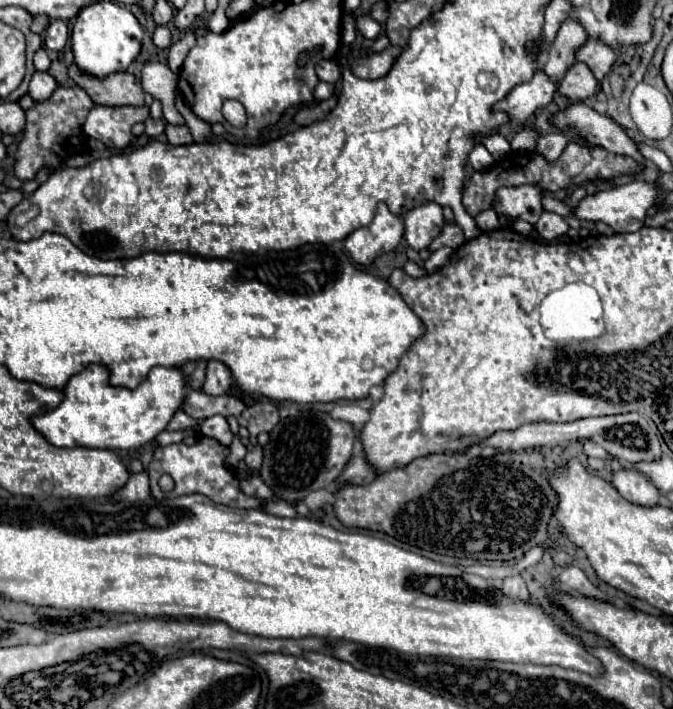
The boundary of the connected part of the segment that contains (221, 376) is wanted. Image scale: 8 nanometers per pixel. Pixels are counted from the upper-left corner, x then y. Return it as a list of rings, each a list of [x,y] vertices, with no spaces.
[[[209,360],[209,364],[207,364],[207,378],[205,378],[205,384],[203,384],[203,392],[211,394],[211,396],[225,394],[229,390],[231,382],[233,382],[231,370],[223,362],[219,362],[219,360]]]

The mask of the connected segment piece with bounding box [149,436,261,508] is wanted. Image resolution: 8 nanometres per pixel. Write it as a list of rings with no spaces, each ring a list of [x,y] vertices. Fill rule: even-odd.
[[[201,436],[201,440],[197,440],[193,446],[187,446],[183,442],[179,444],[169,444],[165,448],[157,448],[153,454],[153,460],[149,464],[149,478],[151,478],[151,494],[155,500],[163,500],[165,496],[183,496],[183,494],[205,494],[211,500],[215,500],[217,504],[225,504],[231,508],[261,508],[261,502],[255,498],[249,498],[241,492],[237,478],[227,470],[225,466],[225,456],[229,454],[229,448],[221,446],[217,440],[213,438],[205,438]],[[161,474],[171,474],[175,480],[175,488],[171,490],[171,494],[163,494],[157,480],[161,478]]]

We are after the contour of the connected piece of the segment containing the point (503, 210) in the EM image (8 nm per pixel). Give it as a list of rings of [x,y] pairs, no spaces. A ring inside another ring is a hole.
[[[525,184],[525,186],[515,186],[515,188],[501,188],[495,196],[493,208],[497,210],[497,214],[521,218],[535,226],[535,222],[539,220],[543,212],[541,200],[543,200],[541,186]]]

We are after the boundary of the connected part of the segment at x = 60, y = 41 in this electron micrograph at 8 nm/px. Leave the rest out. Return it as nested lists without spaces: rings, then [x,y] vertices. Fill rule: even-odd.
[[[51,20],[49,28],[47,28],[47,38],[45,38],[45,46],[49,50],[61,50],[67,44],[69,38],[69,28],[63,20]]]

